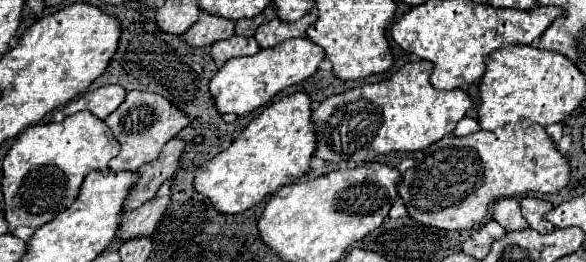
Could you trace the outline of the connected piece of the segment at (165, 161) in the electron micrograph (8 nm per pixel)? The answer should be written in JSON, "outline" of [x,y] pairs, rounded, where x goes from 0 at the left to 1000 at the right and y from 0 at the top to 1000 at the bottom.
{"outline":[[[295,527],[292,542],[285,542],[285,557],[278,557],[271,603],[265,603],[265,618],[251,618],[251,634],[241,634],[234,649],[237,687],[230,695],[227,725],[220,725],[213,771],[210,771],[210,809],[224,809],[230,794],[237,794],[241,779],[247,779],[251,763],[258,763],[271,710],[288,687],[302,634],[305,634],[305,595],[316,565],[316,542],[305,527]]]}

